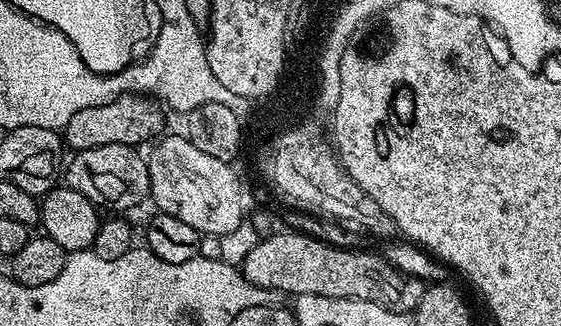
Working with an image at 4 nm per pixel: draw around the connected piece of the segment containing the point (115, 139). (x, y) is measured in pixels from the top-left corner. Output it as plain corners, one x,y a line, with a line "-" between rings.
138,93
119,95
105,105
77,109
77,113
73,113
73,117
69,117
61,129
63,142
72,152
97,149
97,145
129,145
138,148
139,143
146,139
154,140
160,134
158,131
163,127
164,108
158,105
154,98

